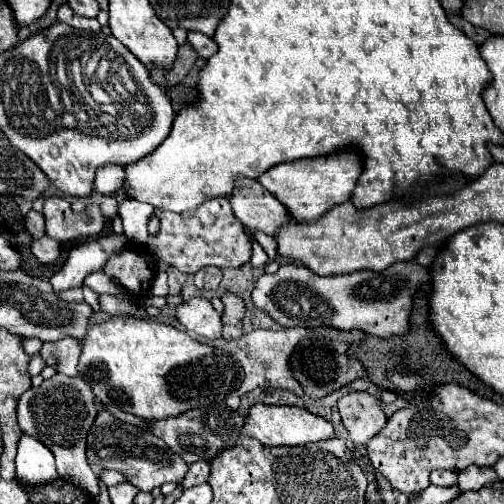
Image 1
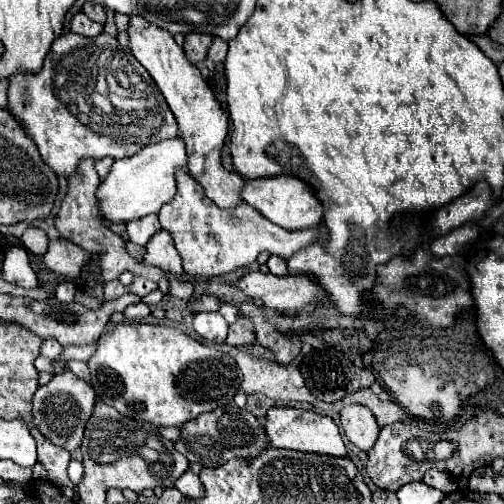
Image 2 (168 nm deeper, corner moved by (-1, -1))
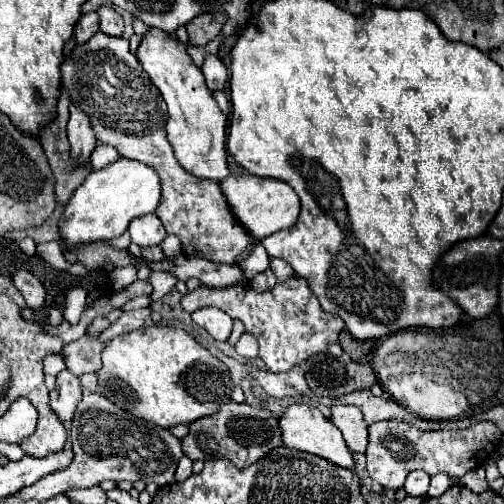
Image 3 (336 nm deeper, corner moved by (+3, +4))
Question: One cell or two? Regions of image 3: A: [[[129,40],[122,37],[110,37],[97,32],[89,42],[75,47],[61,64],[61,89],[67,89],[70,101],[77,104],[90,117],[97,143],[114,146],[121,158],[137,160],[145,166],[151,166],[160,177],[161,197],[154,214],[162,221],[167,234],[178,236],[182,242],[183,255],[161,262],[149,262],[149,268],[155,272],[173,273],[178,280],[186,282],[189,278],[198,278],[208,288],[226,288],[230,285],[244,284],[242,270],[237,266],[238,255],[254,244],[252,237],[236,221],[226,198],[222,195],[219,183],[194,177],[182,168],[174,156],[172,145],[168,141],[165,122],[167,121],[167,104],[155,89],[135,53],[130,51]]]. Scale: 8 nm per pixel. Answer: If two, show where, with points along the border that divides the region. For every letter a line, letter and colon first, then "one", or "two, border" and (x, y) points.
A: two, border (183, 255), (203, 257), (211, 261), (228, 264), (235, 263)

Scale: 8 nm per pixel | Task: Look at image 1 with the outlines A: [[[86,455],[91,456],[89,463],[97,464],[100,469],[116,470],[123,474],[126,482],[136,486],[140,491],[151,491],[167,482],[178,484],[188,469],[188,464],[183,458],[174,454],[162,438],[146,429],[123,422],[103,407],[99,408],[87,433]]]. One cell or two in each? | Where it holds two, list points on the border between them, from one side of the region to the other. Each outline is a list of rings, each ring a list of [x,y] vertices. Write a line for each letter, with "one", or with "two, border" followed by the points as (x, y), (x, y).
A: one

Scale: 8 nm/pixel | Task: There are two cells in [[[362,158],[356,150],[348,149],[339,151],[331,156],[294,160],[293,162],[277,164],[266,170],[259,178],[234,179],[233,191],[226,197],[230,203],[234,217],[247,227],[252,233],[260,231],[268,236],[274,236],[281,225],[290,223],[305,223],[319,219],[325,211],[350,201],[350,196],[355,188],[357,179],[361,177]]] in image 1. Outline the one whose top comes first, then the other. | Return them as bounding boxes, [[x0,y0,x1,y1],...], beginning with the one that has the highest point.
[[257,150,362,223],[226,179,292,236]]

